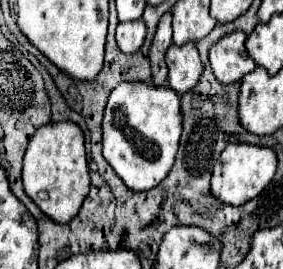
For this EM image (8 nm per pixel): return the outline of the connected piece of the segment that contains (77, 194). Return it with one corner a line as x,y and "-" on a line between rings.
50,122
38,128
38,132
30,138
30,144
24,156
22,182
24,182
24,192
54,222
68,224
78,214
90,188
84,134
78,128
78,124

